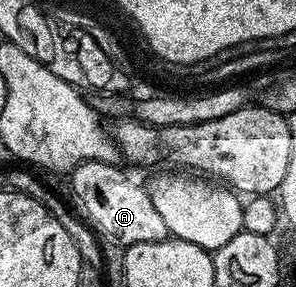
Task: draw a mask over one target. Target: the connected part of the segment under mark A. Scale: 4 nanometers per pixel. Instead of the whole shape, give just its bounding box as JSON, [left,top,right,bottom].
[69,161,170,249]

